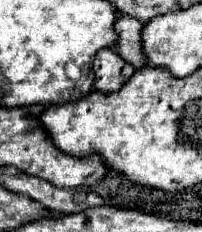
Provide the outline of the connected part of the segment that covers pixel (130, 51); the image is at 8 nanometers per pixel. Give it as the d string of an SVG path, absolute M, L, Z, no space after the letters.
M121 16L115 22L115 30L119 34L119 42L117 42L117 54L125 60L131 62L131 66L135 66L137 70L145 66L147 56L143 54L143 46L141 46L141 30L143 24L137 18L131 16Z

